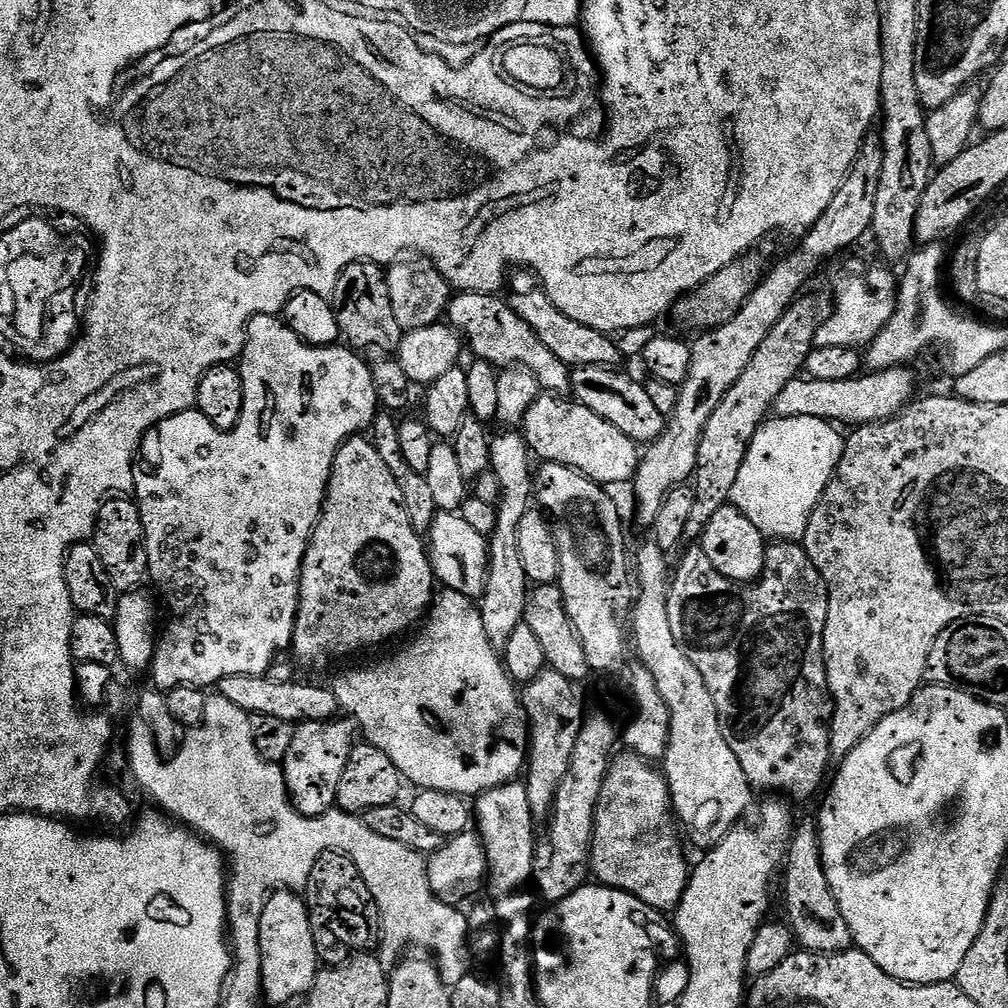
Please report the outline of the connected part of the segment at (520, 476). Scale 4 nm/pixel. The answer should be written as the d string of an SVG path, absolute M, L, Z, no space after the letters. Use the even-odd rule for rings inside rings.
M504 430L501 433L500 437L497 435L493 439L490 465L490 472L501 484L501 499L496 510L496 529L488 545L488 581L484 595L478 600L482 626L486 626L486 638L490 638L490 646L497 650L503 650L514 630L524 623L530 581L520 557L516 532L520 529L522 518L530 510L528 499L534 496L534 460L527 442L519 431Z

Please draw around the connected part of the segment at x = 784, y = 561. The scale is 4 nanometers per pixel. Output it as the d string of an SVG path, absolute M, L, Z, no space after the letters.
M773 543L763 576L751 584L737 584L718 574L703 547L690 549L680 569L677 572L675 569L668 589L668 613L670 630L690 662L698 666L698 674L702 674L714 698L714 706L718 706L726 742L730 742L730 750L738 754L738 762L742 762L742 770L753 789L757 793L789 796L784 797L789 801L808 800L820 787L823 789L829 775L828 763L834 760L832 696L828 693L824 665L828 587L803 543Z

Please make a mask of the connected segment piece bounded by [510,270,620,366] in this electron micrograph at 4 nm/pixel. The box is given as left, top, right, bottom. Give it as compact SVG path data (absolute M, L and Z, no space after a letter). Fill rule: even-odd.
M520 270L515 274L517 276L513 275L510 280L512 309L516 311L518 318L522 318L522 322L526 322L526 326L530 326L530 330L534 330L534 334L538 334L538 338L542 338L542 342L563 364L569 366L620 364L618 363L620 348L612 341L615 339L609 333L599 332L590 326L582 326L582 322L574 322L574 318L566 318L566 314L562 314L562 310L558 310L558 306L552 304L552 299L543 287L538 286L537 277L531 271Z

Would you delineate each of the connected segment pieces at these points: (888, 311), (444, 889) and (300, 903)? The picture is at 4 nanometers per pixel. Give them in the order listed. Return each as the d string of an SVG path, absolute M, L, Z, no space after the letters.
M887 267L884 268L872 268L865 276L854 277L841 290L840 297L835 297L832 317L816 332L819 341L830 346L868 346L872 343L895 314L898 280L887 272Z
M420 790L415 793L416 801L410 804L410 811L418 818L418 822L430 826L430 830L438 830L438 834L442 834L445 838L451 838L445 842L438 851L431 853L427 857L428 876L430 877L430 890L434 890L434 894L442 902L447 904L463 905L463 900L468 900L476 891L483 889L486 884L488 875L488 859L486 858L486 849L484 842L480 839L475 831L464 832L474 820L474 812L470 807L469 801L463 796L455 796L453 792L439 792L438 790Z
M288 889L269 896L259 928L259 952L262 958L262 996L272 1004L288 1004L295 996L307 997L320 971L320 959L310 926L306 901Z

